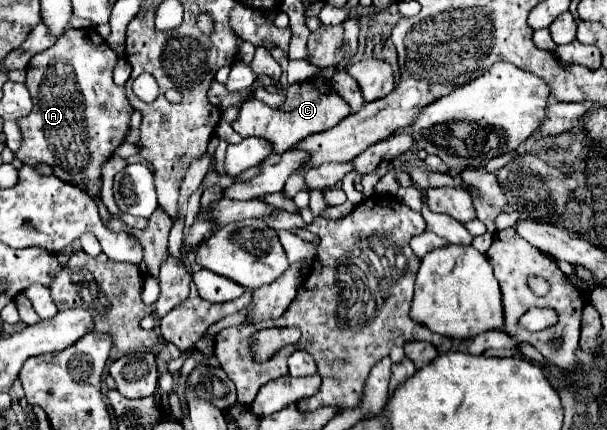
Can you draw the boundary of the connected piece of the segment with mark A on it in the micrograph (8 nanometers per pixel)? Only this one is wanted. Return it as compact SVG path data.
M93 28L71 30L71 36L61 36L59 44L31 58L25 84L33 94L33 110L29 116L17 120L23 134L19 160L23 160L25 164L37 164L37 162L49 164L53 166L57 178L85 188L89 196L99 196L101 164L121 144L127 132L129 116L133 112L133 108L127 102L125 88L113 82L113 68L117 60L119 54L113 48L109 48L109 44Z

